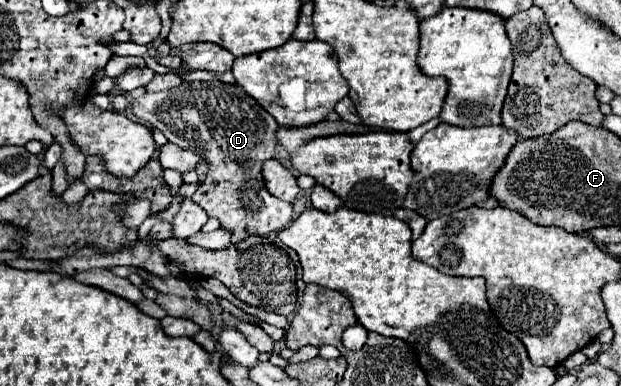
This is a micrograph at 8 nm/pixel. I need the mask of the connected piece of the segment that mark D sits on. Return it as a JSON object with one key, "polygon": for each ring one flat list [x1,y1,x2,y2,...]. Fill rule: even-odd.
{"polygon":[[219,80,183,82,181,86,171,88,167,92,145,94,145,96,133,100,131,110,145,124,151,124,153,128,161,130,169,142,173,142,181,148,193,148,203,158,203,162,207,164,207,176,199,184,197,192,193,194,193,200,209,216,221,220,223,228,233,232,233,240,231,240,233,244,241,242,253,234,265,236,273,230,281,230,291,220,291,204,269,194,269,190,265,188,265,182,263,182,263,162,273,158,273,154,279,146,279,140,277,140,279,124,241,86,225,84]]}

